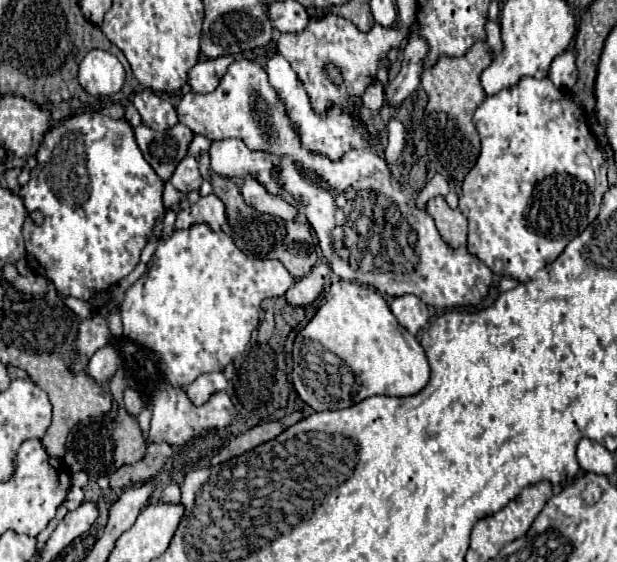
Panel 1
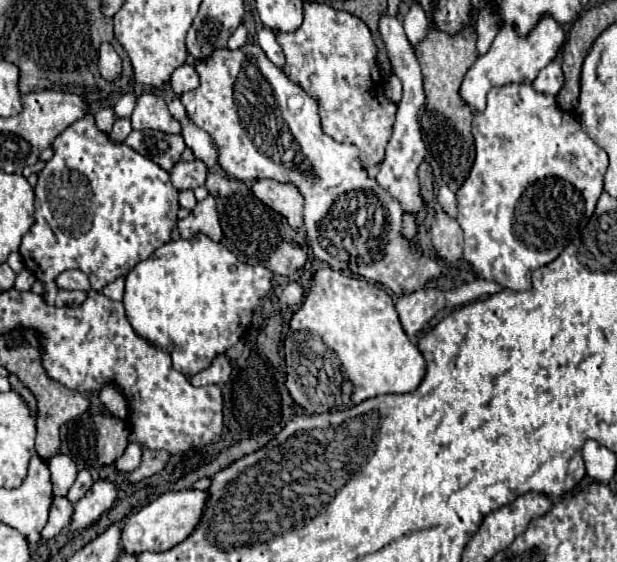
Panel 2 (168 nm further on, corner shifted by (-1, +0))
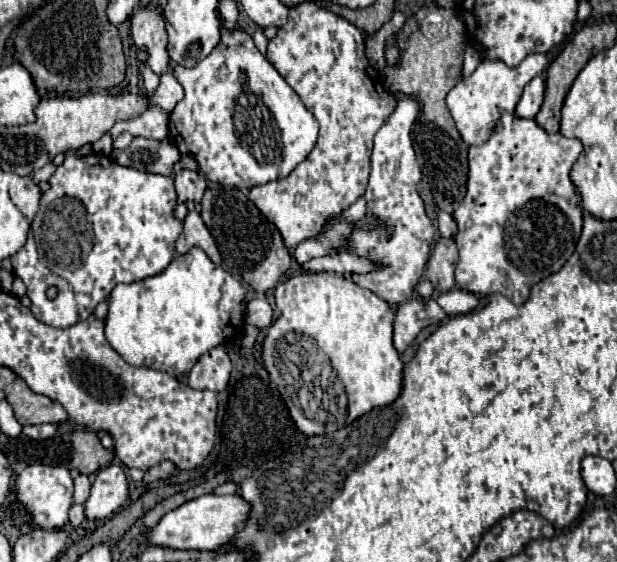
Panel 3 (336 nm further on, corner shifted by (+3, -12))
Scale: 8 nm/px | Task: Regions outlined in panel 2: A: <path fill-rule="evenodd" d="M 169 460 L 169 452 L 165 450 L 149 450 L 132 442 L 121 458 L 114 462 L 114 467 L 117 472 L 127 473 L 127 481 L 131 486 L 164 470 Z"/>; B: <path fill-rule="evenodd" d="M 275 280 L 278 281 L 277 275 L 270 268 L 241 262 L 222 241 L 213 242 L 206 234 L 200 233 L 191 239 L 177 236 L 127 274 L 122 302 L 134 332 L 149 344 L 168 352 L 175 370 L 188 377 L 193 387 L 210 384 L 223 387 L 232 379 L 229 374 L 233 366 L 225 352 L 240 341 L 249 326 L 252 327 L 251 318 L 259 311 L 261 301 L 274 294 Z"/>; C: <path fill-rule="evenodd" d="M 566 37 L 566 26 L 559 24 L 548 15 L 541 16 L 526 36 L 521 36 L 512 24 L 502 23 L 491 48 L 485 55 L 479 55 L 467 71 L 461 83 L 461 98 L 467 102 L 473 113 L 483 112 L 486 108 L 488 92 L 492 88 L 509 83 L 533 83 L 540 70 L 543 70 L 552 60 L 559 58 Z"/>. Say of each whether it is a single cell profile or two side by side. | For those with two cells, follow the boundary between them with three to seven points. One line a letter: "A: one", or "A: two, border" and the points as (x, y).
A: two, border (141, 446), (139, 448), (138, 465), (127, 473)
B: two, border (224, 355), (220, 354), (204, 370), (193, 374), (189, 378)
C: one

